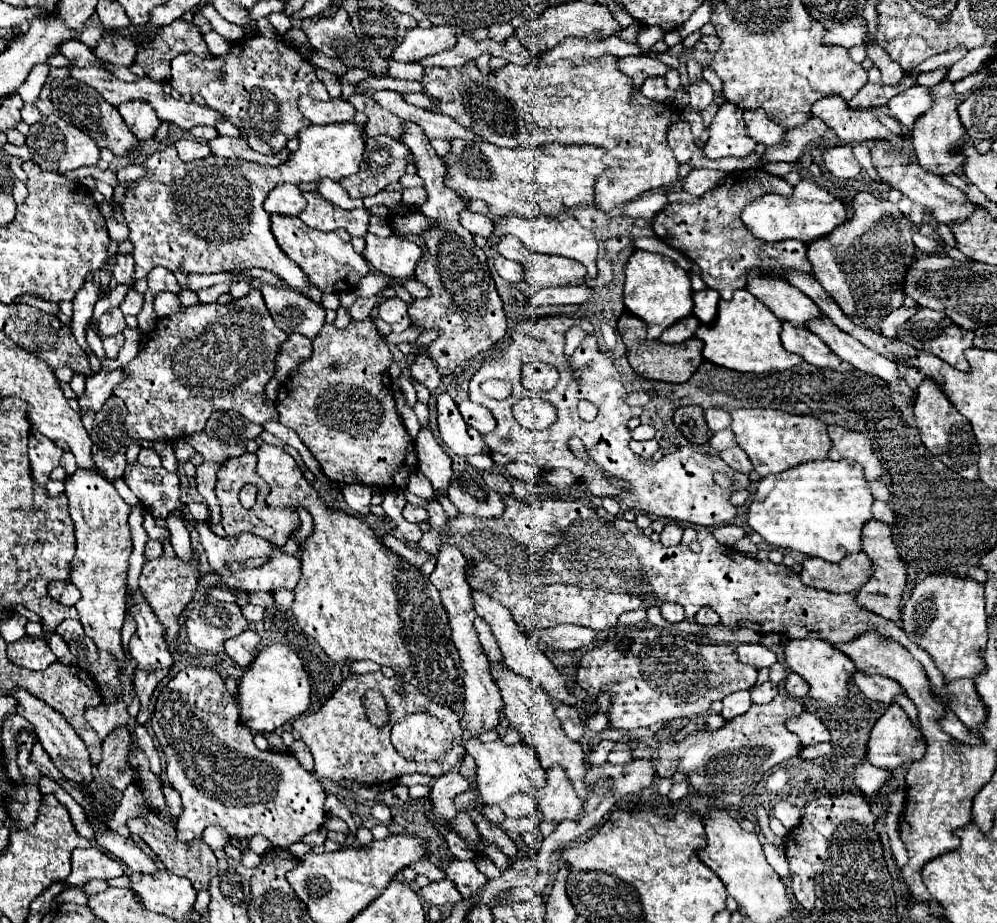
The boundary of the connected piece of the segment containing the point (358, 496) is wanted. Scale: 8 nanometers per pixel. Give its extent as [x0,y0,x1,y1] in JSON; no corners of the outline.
[341,484,373,514]

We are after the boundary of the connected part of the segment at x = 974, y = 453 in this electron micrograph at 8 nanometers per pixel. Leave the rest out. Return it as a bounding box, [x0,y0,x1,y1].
[914,379,978,481]

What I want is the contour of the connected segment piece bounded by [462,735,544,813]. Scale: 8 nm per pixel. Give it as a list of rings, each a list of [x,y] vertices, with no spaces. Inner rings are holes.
[[[470,735],[468,739],[462,741],[464,749],[476,759],[476,781],[478,781],[478,793],[482,797],[482,801],[488,805],[498,805],[500,807],[500,801],[508,799],[510,795],[518,793],[518,791],[526,791],[526,793],[534,794],[537,799],[537,809],[542,813],[540,809],[540,801],[538,801],[538,789],[544,787],[544,769],[540,765],[536,756],[536,749],[532,749],[532,745],[524,745],[524,741],[516,743],[516,745],[506,745],[502,739],[496,739],[496,741],[480,741],[476,735]]]

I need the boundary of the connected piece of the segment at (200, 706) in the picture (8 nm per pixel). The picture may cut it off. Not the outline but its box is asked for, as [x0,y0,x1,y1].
[150,667,326,849]

